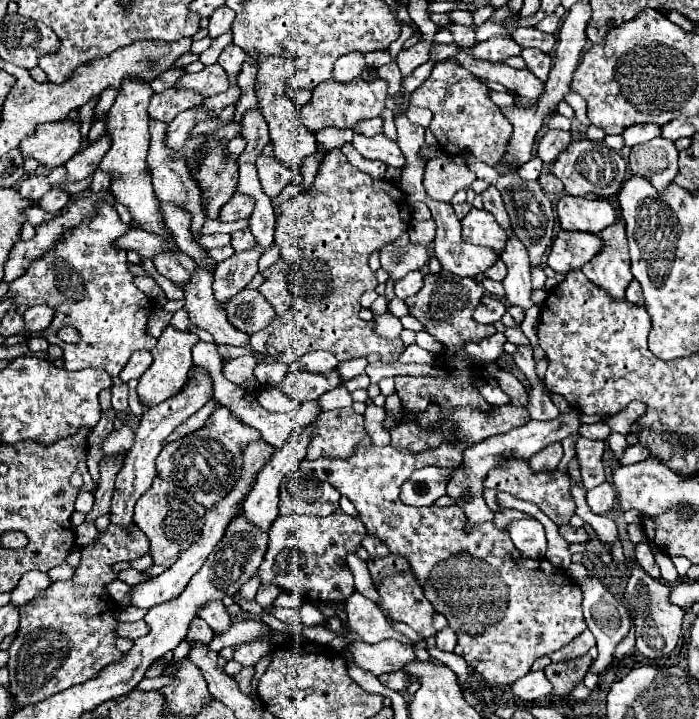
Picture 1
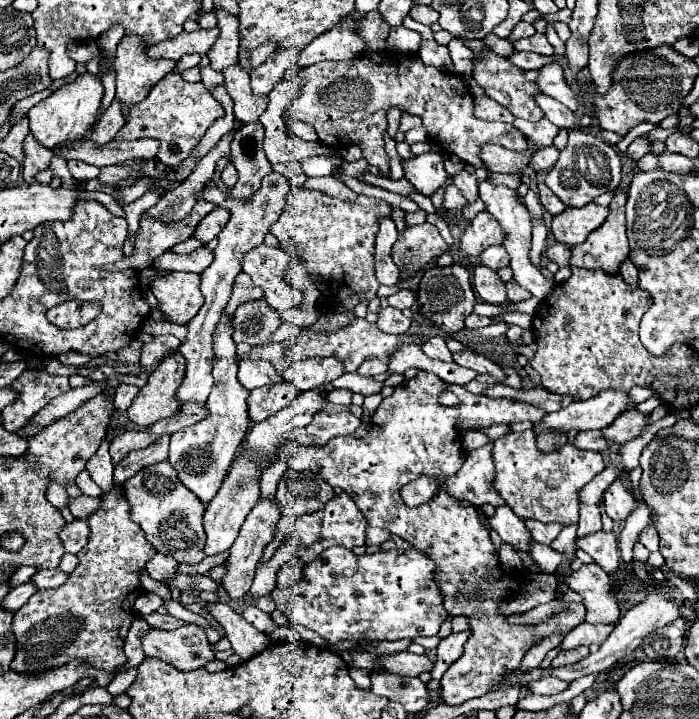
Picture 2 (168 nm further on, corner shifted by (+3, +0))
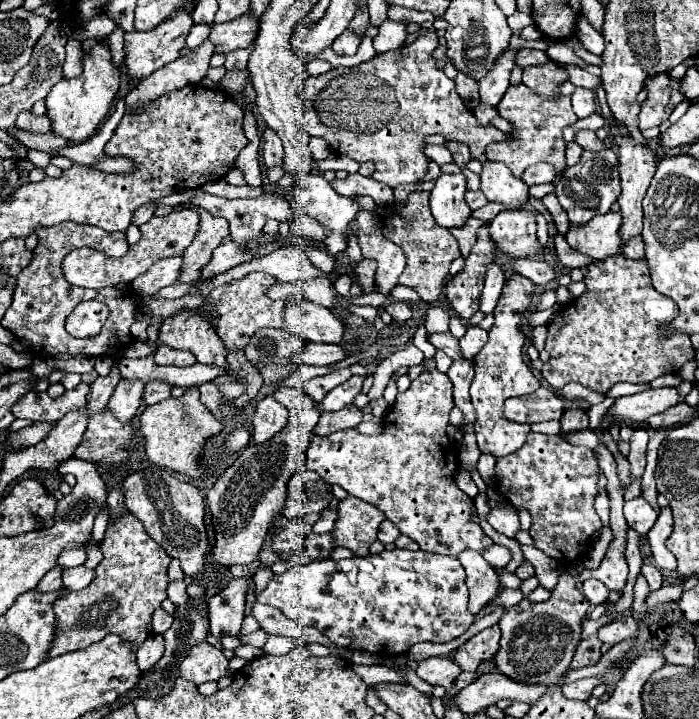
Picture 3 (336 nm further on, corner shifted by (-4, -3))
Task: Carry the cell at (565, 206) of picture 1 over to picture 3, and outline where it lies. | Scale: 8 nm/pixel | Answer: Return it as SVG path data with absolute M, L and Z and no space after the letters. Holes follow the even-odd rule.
M607 212L591 218L587 224L571 226L565 234L565 240L571 248L591 256L591 258L607 258L619 252L619 226L621 214Z

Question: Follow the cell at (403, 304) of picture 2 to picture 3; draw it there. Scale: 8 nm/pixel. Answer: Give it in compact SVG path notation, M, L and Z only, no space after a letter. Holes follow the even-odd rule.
M391 300L385 310L399 322L405 322L411 318L411 304L407 304L407 302L393 302Z

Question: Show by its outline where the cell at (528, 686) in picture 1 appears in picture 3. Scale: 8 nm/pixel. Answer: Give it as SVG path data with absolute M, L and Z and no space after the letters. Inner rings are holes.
M585 678L585 680L577 680L577 682L571 682L571 684L565 684L561 688L563 696L565 698L573 698L573 700L589 700L591 696L591 690L601 684L603 680L593 680L593 678Z

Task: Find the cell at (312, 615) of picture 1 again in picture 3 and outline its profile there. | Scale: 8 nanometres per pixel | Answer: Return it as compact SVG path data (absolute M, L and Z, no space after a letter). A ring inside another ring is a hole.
M383 550L375 556L319 560L307 566L293 566L285 574L273 576L257 600L279 608L287 618L313 626L333 644L347 650L367 650L381 656L401 656L417 642L449 642L459 638L471 624L473 614L467 610L465 570L457 558L429 554L425 550Z

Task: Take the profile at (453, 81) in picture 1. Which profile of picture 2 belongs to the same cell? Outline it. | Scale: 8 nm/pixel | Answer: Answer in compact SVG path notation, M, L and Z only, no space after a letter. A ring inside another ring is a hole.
M387 50L376 53L368 51L352 61L324 61L304 67L300 69L298 77L302 85L300 95L290 103L292 115L312 125L318 139L326 147L339 150L358 145L364 159L370 165L376 165L382 177L390 177L388 155L384 151L386 114L390 107L418 115L434 143L442 145L446 153L452 153L474 167L484 167L478 155L484 143L498 143L512 151L526 149L526 137L512 125L500 125L474 117L474 99L460 77L448 75L436 67L424 67L417 55L401 55Z

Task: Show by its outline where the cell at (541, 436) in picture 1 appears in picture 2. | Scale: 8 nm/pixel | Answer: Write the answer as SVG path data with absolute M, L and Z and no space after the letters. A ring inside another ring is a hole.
M602 391L598 397L586 399L586 401L574 401L572 405L558 409L554 413L548 413L540 423L536 423L534 431L542 433L546 429L556 431L590 431L590 429L604 429L618 417L618 413L628 411L630 397L624 391Z

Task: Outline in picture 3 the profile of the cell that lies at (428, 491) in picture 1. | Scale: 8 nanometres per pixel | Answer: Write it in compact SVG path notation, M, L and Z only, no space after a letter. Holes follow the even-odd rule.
M513 274L505 282L501 298L499 298L499 302L497 302L497 306L493 310L495 324L489 330L489 342L473 358L475 378L473 378L469 394L471 394L471 404L473 404L475 414L477 414L477 420L473 424L475 438L477 438L479 450L483 454L491 454L495 458L511 454L517 448L521 448L521 444L525 442L525 438L529 434L527 424L509 422L503 416L503 412L501 412L503 400L507 400L511 396L531 394L533 390L537 390L541 386L539 380L533 376L531 368L521 358L521 350L523 350L523 344L527 340L527 334L521 330L523 328L523 312L529 308L531 294L535 294L535 292L537 292L535 284L529 278L521 276L521 274Z

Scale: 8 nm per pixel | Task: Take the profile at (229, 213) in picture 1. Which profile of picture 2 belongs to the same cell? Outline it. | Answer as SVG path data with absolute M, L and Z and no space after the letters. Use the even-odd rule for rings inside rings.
M216 207L214 211L210 211L210 213L198 223L198 227L196 227L196 231L194 231L194 239L202 241L202 245L208 245L208 243L210 243L212 239L216 239L218 233L224 229L228 217L230 217L230 213L228 213L226 209L218 209L218 207Z

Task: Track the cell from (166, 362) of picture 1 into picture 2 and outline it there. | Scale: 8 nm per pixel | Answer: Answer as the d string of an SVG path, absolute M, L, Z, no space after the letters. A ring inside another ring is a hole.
M174 351L156 367L148 377L148 385L142 387L134 403L128 407L130 421L140 427L152 427L160 419L178 415L182 405L178 405L174 393L182 383L182 373L186 373L186 363L180 353Z

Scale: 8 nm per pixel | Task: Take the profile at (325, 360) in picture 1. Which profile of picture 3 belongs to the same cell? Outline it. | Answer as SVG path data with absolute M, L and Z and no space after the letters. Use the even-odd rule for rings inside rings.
M345 366L345 368L339 368L339 370L335 370L335 372L331 372L331 374L325 374L325 376L315 376L315 378L311 378L311 380L307 380L305 384L303 384L303 390L315 400L315 402L319 402L331 388L335 388L335 386L339 386L339 384L343 384L345 380L349 380L353 374L351 374L351 370Z

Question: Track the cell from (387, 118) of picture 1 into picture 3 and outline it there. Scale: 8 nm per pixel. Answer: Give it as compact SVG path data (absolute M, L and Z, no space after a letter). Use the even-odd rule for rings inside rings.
M426 144L424 152L427 157L435 161L439 166L453 162L450 151L444 145Z

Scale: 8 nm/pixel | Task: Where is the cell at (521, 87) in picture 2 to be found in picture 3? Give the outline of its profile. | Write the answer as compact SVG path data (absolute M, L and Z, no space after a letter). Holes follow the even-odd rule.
M511 84L507 88L507 92L503 94L501 102L497 104L497 110L503 118L513 122L513 126L517 130L511 134L515 138L513 142L499 142L499 144L487 146L487 150L484 152L487 160L505 164L517 178L521 178L525 168L529 168L537 162L549 162L557 168L557 172L563 172L563 168L565 168L565 140L563 140L561 130L565 126L577 122L577 116L571 110L569 96L557 96L557 98L539 96L525 84L517 84L517 86Z

